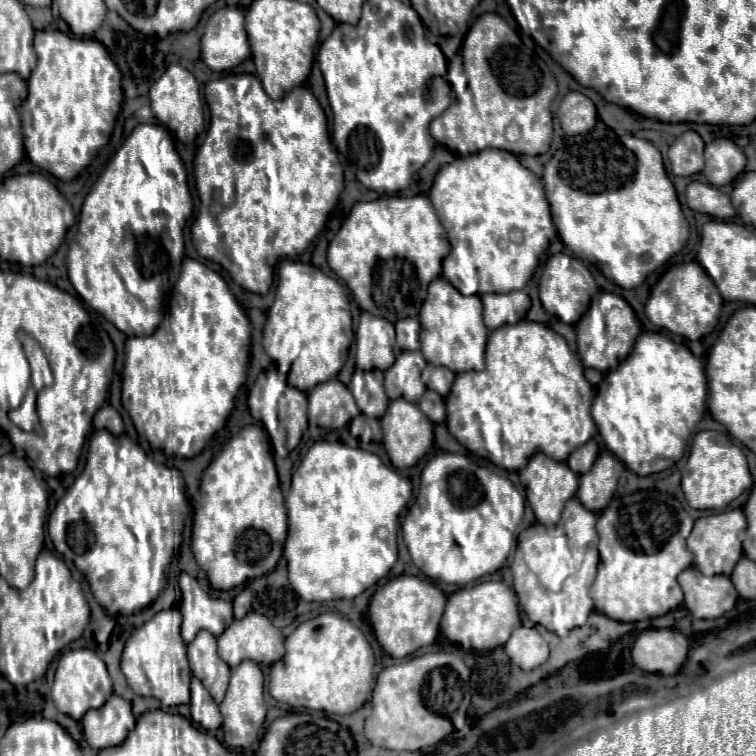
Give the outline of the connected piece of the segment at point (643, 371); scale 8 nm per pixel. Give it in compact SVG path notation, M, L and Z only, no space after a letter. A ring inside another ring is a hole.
M643 332L635 340L631 354L603 378L591 407L592 418L607 448L639 476L649 476L671 468L685 454L687 440L707 410L705 366L685 344L675 344L659 332Z

